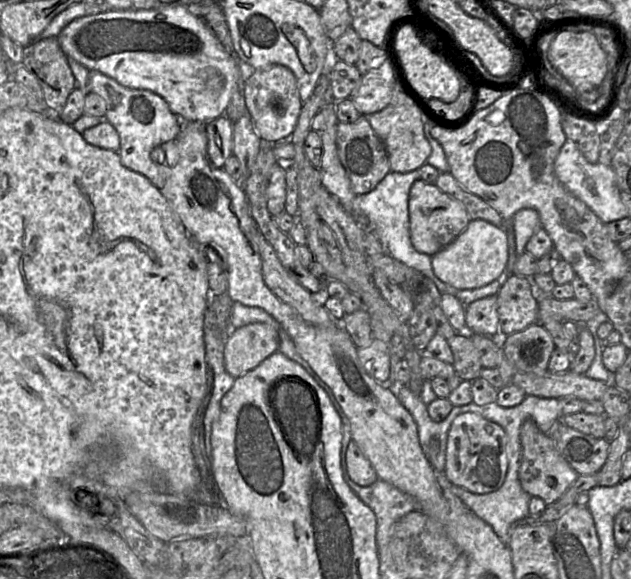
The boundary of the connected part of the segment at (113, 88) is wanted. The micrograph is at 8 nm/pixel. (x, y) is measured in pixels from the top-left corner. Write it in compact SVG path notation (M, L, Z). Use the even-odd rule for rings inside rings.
M99 71L91 72L91 91L106 103L105 119L119 135L118 154L122 165L145 176L161 190L167 183L171 170L165 163L153 161L151 153L156 147L175 140L185 121L171 111L168 103L160 95L149 90L127 88Z

